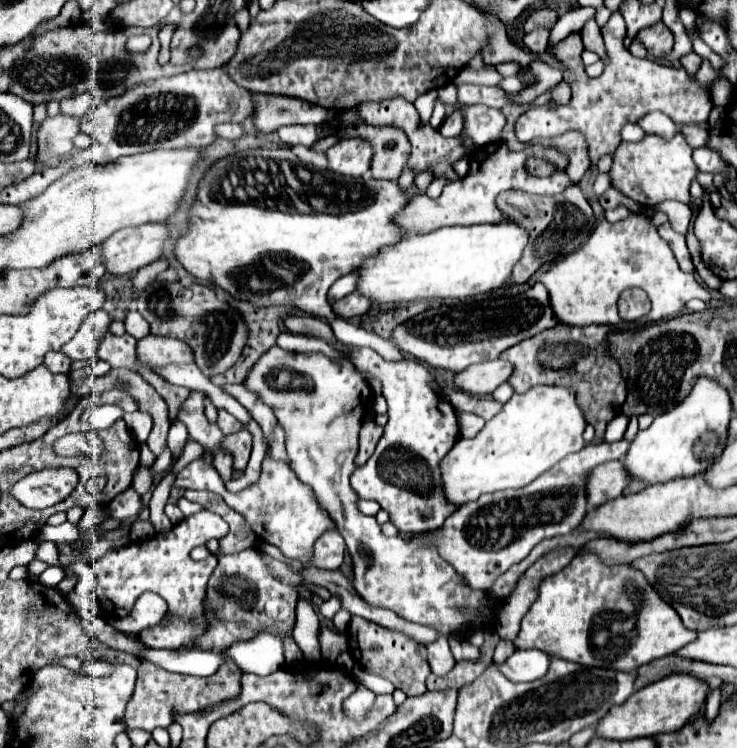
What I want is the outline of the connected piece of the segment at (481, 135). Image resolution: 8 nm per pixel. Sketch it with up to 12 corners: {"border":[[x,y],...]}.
{"border":[[462,106],[464,132],[478,144],[500,142],[506,116],[490,106]]}

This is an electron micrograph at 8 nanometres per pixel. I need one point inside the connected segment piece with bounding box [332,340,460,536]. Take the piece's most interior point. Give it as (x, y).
(403, 475)

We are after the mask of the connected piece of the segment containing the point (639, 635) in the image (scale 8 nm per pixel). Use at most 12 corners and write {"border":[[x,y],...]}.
{"border":[[580,548],[514,645],[636,670],[696,632],[630,564]]}

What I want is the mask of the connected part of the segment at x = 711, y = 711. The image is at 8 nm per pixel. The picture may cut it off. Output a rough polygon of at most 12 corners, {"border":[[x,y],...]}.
{"border":[[712,690],[704,716],[712,722],[720,710],[720,690]]}

